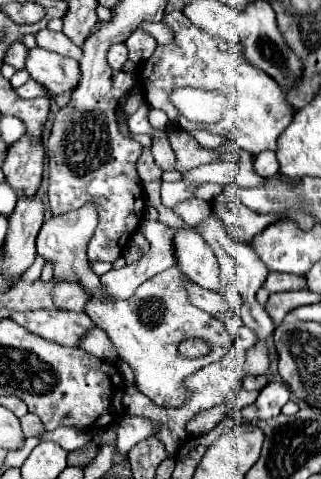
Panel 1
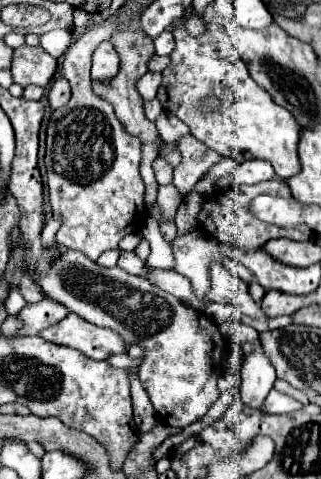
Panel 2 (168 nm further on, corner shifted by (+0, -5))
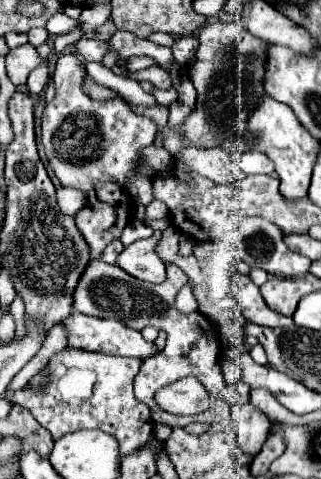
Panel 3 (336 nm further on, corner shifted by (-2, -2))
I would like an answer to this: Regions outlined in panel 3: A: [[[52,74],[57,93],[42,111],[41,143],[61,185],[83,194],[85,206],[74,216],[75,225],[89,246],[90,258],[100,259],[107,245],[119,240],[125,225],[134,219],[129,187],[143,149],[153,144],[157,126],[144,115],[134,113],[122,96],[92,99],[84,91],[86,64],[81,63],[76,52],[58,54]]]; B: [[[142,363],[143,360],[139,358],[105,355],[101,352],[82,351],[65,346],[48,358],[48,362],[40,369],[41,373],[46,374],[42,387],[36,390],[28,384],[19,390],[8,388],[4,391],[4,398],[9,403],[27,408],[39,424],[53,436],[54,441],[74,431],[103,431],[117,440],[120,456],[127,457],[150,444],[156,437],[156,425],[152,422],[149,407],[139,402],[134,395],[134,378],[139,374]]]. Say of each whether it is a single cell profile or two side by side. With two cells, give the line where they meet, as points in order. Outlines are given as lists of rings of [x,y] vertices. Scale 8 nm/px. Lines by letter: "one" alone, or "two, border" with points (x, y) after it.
A: one
B: one

